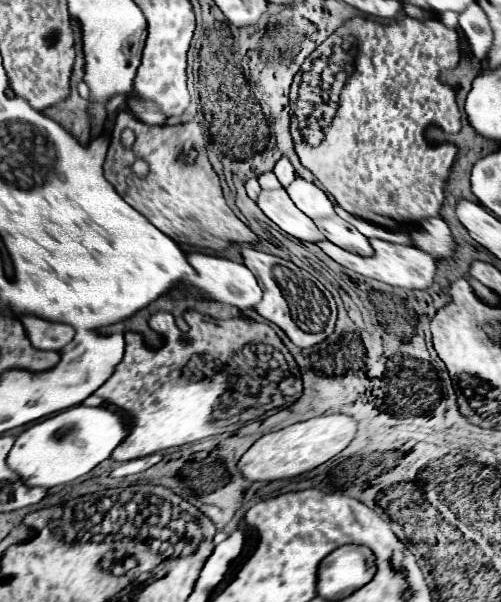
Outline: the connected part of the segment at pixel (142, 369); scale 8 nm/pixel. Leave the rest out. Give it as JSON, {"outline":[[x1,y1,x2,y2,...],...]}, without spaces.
{"outline":[[158,311,156,315,150,317,148,327,152,333,126,333,126,353,122,363,116,367,114,375,96,391,100,397,106,401,114,403,122,411,130,413,132,417,132,429,128,437,112,451,112,459,116,461,130,461,138,457,146,457,170,447,180,447,210,435,218,435,220,429,214,425,214,409,220,405,220,395,228,389,228,375,226,375,226,361,228,355,236,349,240,349,240,341,236,341,236,335,226,333,222,329,222,321,216,321,212,317,206,317,204,325,204,315,200,313,198,323,188,323,190,331,184,335,174,321,172,313]]}

